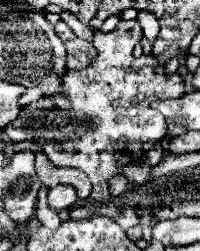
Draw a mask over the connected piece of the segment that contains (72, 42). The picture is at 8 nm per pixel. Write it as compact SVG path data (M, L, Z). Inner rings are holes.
M58 22L54 28L66 46L68 70L80 70L82 66L88 66L88 62L92 62L92 58L96 58L96 50L92 50L90 42L80 40L64 22Z

